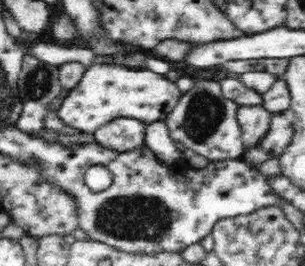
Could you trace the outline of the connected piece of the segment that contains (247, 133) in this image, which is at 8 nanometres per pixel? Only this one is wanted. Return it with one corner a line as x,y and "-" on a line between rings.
261,104
236,106
236,121
241,128
244,146
253,145
270,126
271,115

